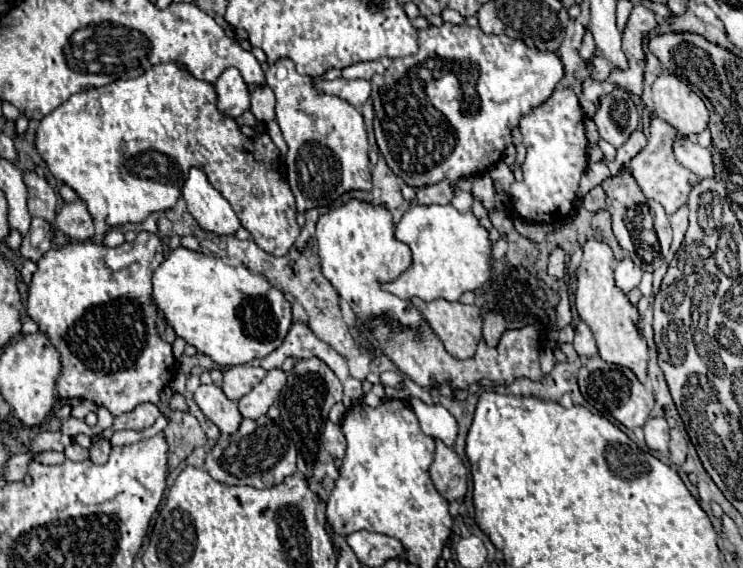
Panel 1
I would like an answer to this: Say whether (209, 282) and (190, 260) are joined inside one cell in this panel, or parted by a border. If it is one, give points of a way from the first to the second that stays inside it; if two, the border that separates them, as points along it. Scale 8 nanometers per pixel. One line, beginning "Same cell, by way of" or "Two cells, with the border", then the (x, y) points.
Same cell, by way of (196, 274)

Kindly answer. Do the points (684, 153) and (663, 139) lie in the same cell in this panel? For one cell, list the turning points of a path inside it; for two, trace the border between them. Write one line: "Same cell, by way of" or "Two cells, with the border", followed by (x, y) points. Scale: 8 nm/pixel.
Two cells, with the border (680, 137), (674, 140), (673, 151), (675, 159), (677, 159), (677, 163), (680, 163), (700, 178)

